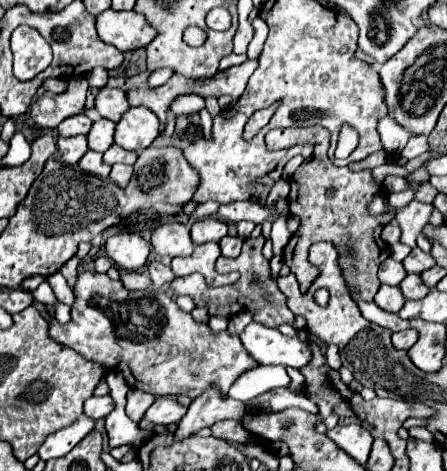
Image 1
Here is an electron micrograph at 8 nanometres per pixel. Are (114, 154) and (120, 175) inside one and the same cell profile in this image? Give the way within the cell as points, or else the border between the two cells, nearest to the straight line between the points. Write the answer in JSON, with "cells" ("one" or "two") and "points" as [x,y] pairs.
{"cells":"two","points":[[111,167],[117,163],[133,165]]}

